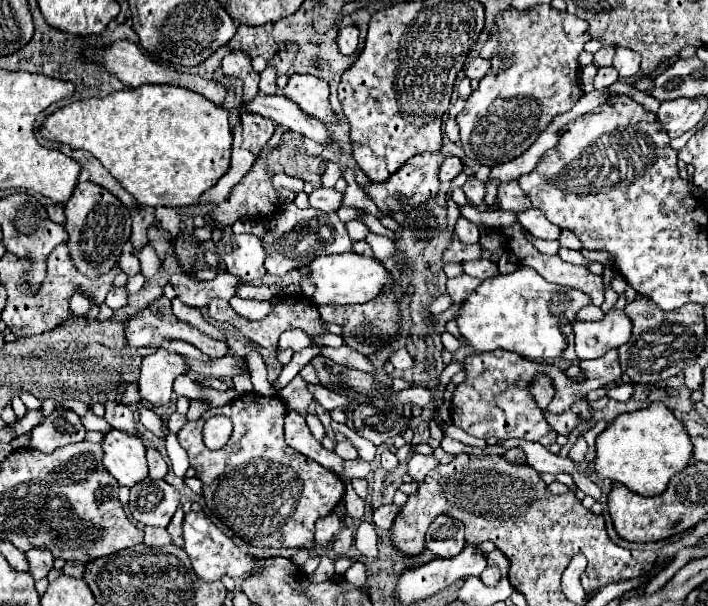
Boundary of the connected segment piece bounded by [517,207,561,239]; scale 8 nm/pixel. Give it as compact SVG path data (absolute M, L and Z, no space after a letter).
M525 209L517 215L517 221L537 239L557 239L561 229L555 227L553 223L547 221L547 217L543 217L543 213L539 213L539 209Z

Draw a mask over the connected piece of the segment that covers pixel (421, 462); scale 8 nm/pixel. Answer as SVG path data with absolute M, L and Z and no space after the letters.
M413 453L411 461L409 461L409 475L413 481L421 481L431 469L435 469L439 465L439 461L433 455L421 455L421 453Z

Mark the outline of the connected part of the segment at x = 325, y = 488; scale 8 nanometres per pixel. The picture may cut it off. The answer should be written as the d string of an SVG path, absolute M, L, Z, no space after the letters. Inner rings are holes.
M257 393L241 395L239 399L223 405L211 407L201 419L187 421L187 425L177 433L181 447L189 453L191 467L197 471L197 479L203 483L203 499L207 507L243 541L253 547L303 547L313 549L315 545L315 521L331 515L339 501L343 499L345 485L335 473L327 473L315 461L307 461L301 453L295 453L283 439L283 417L287 409L279 397L261 397ZM213 415L225 415L233 423L233 433L225 447L211 451L203 445L203 425Z

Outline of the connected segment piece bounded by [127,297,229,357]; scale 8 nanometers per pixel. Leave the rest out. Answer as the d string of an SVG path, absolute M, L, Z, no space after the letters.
M159 297L151 307L147 307L145 311L141 311L137 317L133 317L127 323L127 341L129 341L131 347L161 347L163 339L181 339L181 341L187 341L187 343L195 345L203 355L209 355L209 357L225 357L229 353L229 345L227 343L211 339L209 335L203 335L197 327L193 327L189 323L177 321L173 317L173 313L171 313L171 303L169 303L167 297Z

